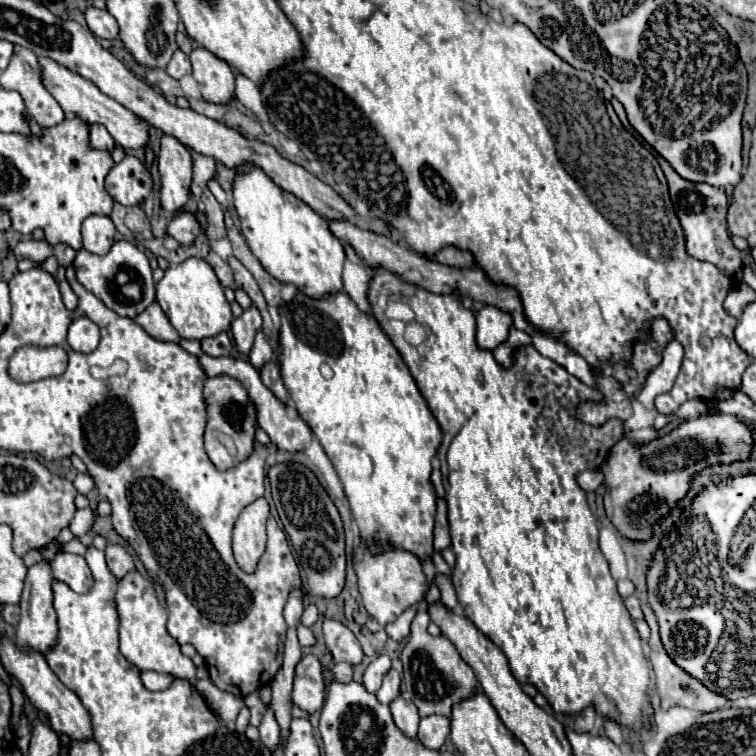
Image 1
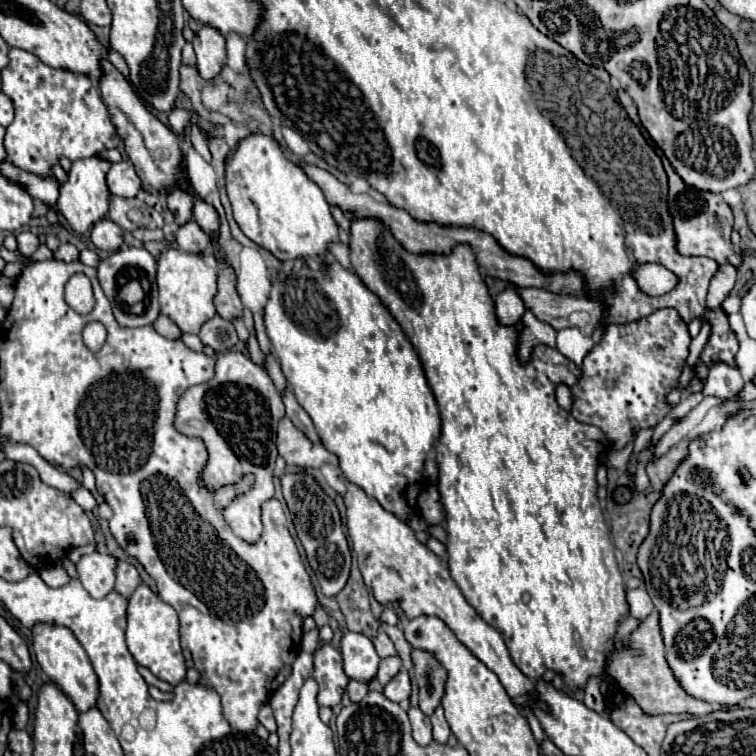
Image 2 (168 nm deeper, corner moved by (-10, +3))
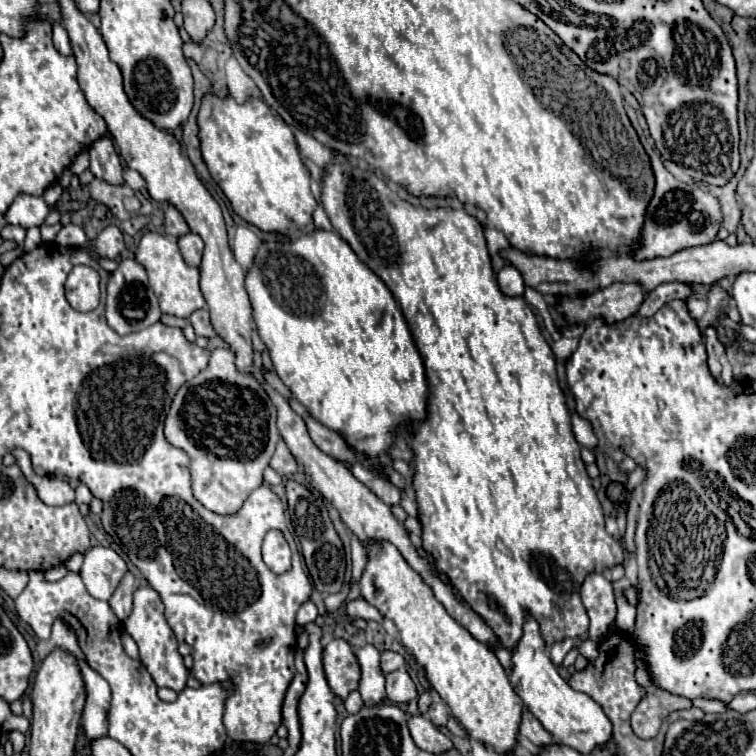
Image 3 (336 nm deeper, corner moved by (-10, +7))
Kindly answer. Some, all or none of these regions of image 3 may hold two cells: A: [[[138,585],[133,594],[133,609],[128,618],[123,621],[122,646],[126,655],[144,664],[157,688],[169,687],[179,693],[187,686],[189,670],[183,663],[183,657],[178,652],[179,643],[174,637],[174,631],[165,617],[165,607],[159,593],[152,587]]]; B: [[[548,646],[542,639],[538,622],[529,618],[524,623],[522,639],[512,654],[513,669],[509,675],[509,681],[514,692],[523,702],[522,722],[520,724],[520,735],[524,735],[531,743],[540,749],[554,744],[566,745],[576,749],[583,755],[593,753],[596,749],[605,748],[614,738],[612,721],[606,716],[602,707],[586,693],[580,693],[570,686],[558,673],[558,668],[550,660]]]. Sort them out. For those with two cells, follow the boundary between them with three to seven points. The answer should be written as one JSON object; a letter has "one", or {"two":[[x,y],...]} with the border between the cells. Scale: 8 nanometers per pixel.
{"A":{"two":[[123,632],[134,641],[141,661]]},"B":{"two":[[525,708],[541,725],[557,743]]}}

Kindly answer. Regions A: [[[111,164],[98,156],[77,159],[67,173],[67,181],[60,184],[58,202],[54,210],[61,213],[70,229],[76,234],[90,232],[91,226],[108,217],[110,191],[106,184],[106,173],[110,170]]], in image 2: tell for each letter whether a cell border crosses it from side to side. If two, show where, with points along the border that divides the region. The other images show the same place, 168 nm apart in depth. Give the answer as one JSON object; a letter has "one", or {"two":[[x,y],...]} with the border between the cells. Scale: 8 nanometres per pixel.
{"A":"one"}

